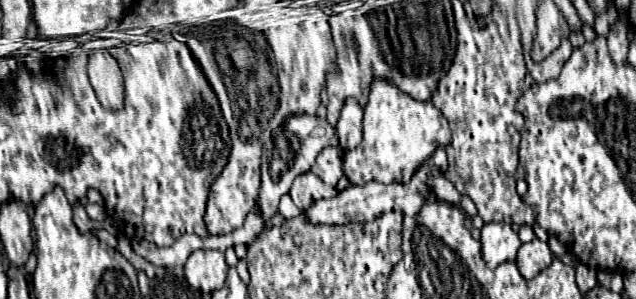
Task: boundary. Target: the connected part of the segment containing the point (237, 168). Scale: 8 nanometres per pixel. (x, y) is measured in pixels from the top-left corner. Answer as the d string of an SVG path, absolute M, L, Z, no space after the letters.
M229 125L229 137L231 137L231 155L219 177L211 183L209 197L207 197L207 209L205 209L205 225L211 235L229 233L233 229L239 229L247 217L247 213L255 205L255 197L259 193L259 149L263 145L247 145L247 141L235 141L235 125Z

